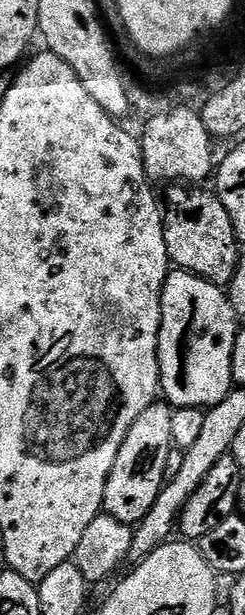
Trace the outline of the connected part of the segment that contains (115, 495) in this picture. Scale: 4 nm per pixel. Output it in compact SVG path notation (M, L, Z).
M157 402L142 410L138 422L130 426L122 442L122 450L118 450L118 458L114 458L114 466L110 470L104 491L103 511L118 518L118 522L133 526L142 523L165 486L163 474L166 460L174 448L170 438L173 411L172 405L167 402Z

